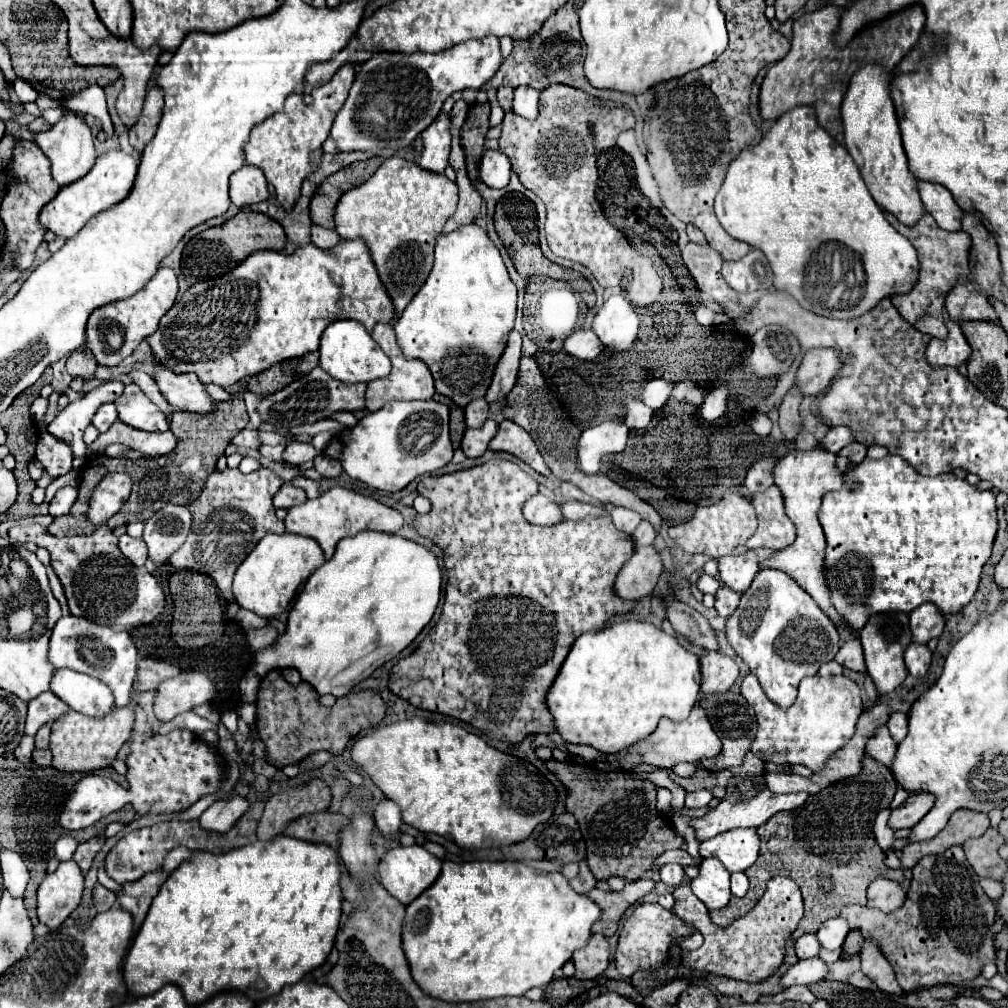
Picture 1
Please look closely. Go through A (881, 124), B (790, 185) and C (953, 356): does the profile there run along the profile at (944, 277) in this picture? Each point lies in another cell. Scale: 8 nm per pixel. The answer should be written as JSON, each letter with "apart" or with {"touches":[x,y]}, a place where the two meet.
{"A":{"touches":[900,221]},"B":{"touches":[912,246]},"C":{"touches":[947,331]}}

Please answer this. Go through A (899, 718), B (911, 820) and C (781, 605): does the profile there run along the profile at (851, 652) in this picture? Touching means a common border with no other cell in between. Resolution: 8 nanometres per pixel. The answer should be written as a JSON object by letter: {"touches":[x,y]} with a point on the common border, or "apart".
{"A":"apart","B":"apart","C":{"touches":[837,652]}}

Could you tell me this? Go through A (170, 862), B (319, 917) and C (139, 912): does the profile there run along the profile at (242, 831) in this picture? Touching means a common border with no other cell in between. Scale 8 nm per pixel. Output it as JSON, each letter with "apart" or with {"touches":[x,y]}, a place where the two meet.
{"A":{"touches":[174,848]},"B":{"touches":[224,852]},"C":{"touches":[140,877]}}

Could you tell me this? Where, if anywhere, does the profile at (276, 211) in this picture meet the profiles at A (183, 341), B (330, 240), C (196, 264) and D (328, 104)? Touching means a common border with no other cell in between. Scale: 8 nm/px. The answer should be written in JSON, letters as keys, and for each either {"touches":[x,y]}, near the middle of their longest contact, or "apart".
{"A":{"touches":[296,248]},"B":{"touches":[310,234]},"C":{"touches":[274,220]},"D":{"touches":[282,205]}}

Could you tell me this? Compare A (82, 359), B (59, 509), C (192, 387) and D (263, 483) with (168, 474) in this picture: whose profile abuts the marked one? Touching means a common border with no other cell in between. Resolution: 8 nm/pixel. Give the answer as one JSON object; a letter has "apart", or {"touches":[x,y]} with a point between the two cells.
{"A":"apart","B":{"touches":[71,506]},"C":{"touches":[196,413]},"D":{"touches":[202,487]}}

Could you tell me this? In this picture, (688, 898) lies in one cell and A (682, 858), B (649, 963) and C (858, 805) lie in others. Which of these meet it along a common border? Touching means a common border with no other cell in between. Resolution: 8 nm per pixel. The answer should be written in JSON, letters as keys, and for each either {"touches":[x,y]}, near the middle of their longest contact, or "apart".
{"A":"apart","B":{"touches":[683,919]},"C":{"touches":[758,901]}}

